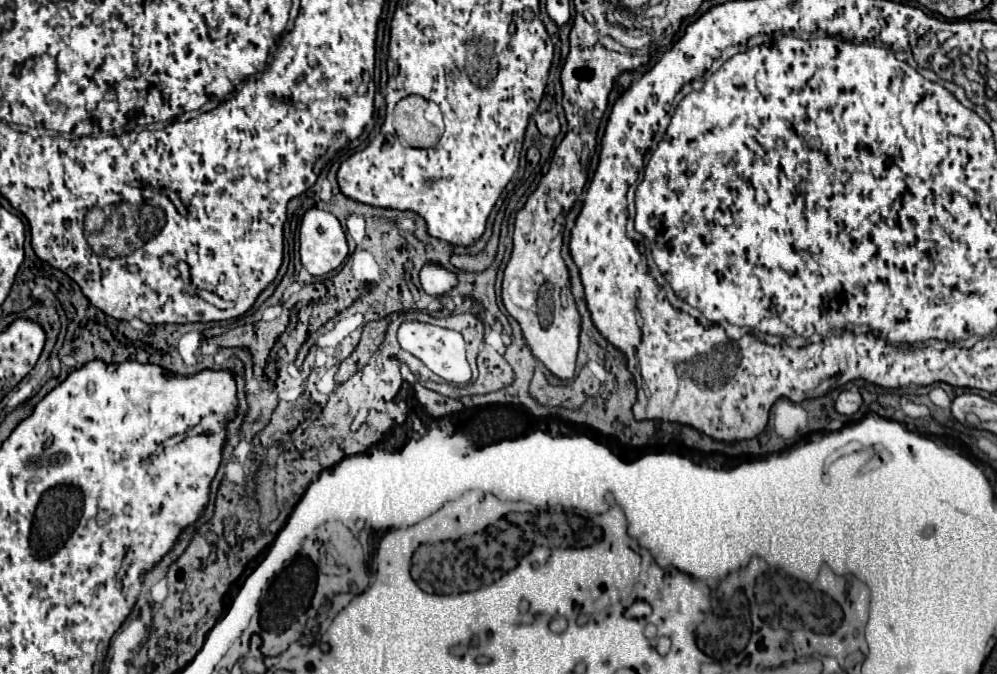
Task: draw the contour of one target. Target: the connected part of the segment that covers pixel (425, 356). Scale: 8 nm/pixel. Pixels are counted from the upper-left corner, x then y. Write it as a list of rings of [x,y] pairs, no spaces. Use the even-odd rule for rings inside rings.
[[[405,322],[399,328],[399,344],[403,350],[411,352],[415,358],[419,358],[431,372],[441,376],[449,384],[467,384],[471,380],[471,368],[465,360],[465,342],[459,332],[441,330],[433,324],[421,324],[421,322]]]

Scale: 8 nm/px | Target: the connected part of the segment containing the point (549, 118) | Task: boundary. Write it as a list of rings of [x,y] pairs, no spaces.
[[[537,112],[533,118],[535,118],[535,124],[537,124],[537,128],[539,128],[539,132],[543,136],[555,138],[559,134],[561,126],[559,126],[559,120],[557,120],[555,114],[551,114],[551,112]]]

